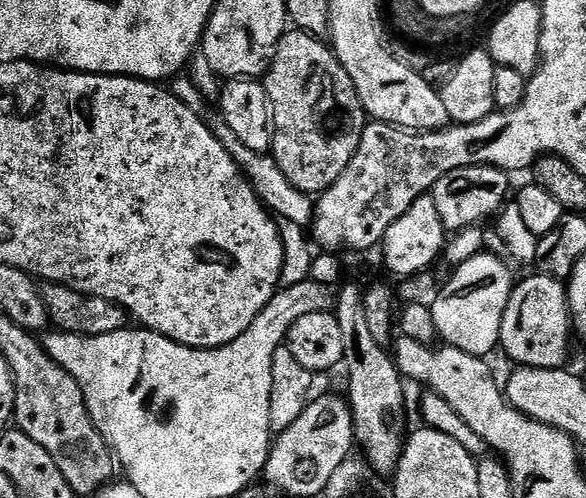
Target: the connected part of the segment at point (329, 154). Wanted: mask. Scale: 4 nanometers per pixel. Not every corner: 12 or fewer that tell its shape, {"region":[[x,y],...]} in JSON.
{"region":[[289,29],[263,82],[271,156],[312,197],[367,116],[328,42]]}

